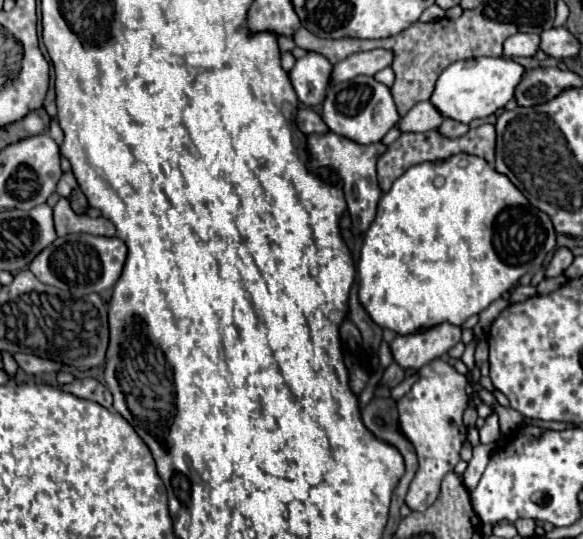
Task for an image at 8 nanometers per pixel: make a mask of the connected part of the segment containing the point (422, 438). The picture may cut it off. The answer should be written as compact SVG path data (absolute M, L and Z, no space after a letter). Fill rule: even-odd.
M434 360L420 368L418 382L414 382L410 392L398 400L398 428L412 442L418 456L418 470L406 494L410 510L424 512L434 504L440 492L440 482L460 460L460 450L466 442L466 426L462 424L462 414L468 406L466 384L468 378L458 374L454 366L446 360Z

